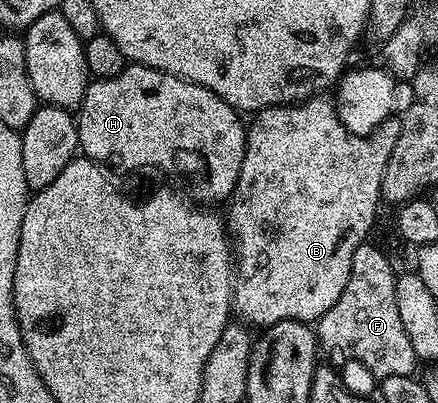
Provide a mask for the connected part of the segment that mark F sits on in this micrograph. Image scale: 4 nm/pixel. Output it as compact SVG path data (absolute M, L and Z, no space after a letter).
M364 244L353 252L349 284L345 284L345 292L341 292L341 300L325 312L317 323L317 338L324 347L331 350L351 350L351 354L367 370L376 374L376 379L382 380L389 376L411 376L416 373L417 359L413 352L413 344L409 344L409 336L405 336L405 327L401 325L401 316L397 313L397 288L395 280L397 270L391 267L391 262L372 244Z

